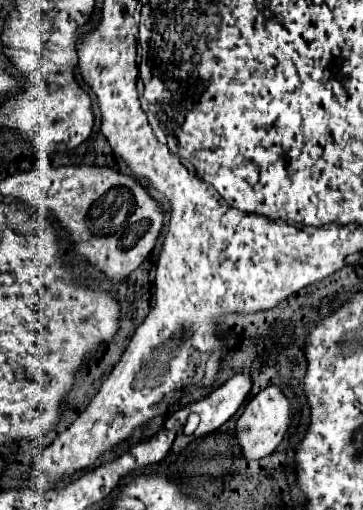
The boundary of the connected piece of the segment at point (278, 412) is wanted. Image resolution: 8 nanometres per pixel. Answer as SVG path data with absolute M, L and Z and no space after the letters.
M268 386L264 390L260 390L244 408L242 416L236 422L236 436L238 442L242 446L242 454L250 460L260 460L268 454L272 454L276 450L276 446L284 440L284 436L288 434L290 422L294 416L294 406L290 402L290 398L278 388L278 386Z

